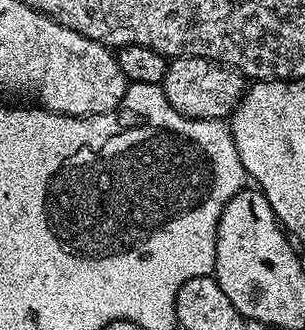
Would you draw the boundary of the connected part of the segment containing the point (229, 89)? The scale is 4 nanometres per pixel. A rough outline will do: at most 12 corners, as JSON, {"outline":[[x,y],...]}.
{"outline":[[203,57],[170,62],[163,86],[183,117],[225,121],[247,79]]}

